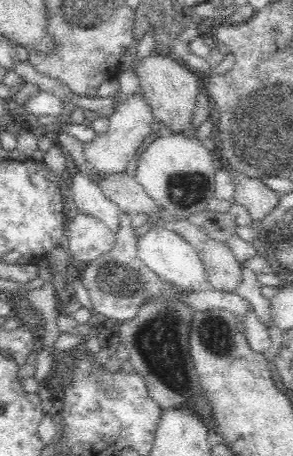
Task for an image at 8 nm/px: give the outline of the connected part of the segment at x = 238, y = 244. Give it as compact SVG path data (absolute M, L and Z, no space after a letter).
M238 234L232 236L226 244L230 246L236 262L240 264L240 272L242 272L242 280L240 280L240 284L236 286L234 292L236 292L244 302L248 302L248 304L254 308L254 312L256 312L256 316L260 318L260 322L264 322L264 320L268 318L268 306L270 306L270 302L264 298L264 292L262 292L264 286L260 284L258 276L246 266L246 262L252 260L258 252L256 252L256 248L252 246L252 242L242 240Z

